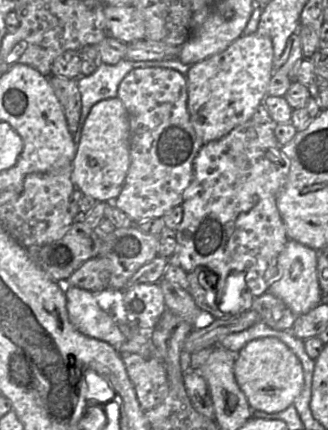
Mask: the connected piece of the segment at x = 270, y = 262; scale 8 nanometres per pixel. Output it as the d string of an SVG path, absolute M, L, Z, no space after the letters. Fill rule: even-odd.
M249 119L247 122L235 127L222 138L203 144L193 161L193 177L189 186L183 193L183 202L181 204L183 208L182 221L175 230L175 238L177 241L175 252L179 266L187 273L190 273L198 266L205 266L218 276L218 281L214 287L214 290L216 291L216 303L218 305L224 293L224 281L227 279L227 275L233 271L240 271L245 273L246 285L253 297L261 296L267 292L269 286L277 275L278 256L288 241L286 229L277 207L277 194L286 180L289 170L289 161L282 153L282 146L278 143L275 137L275 125L276 124L274 124L274 121L273 123L258 124L252 119ZM251 127L256 129L257 137L255 138L252 138L248 135Z

